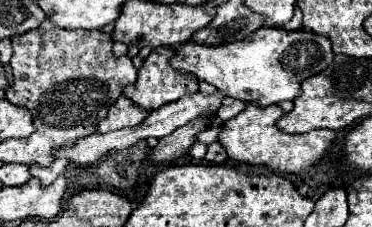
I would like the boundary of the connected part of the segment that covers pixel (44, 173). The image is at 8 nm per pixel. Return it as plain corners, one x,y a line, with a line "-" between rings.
54,160
48,168
30,166
30,174
32,174
34,178
38,178
42,186
48,186
48,184
52,184
52,182
64,172
66,166
68,166
68,162
64,162
64,160

